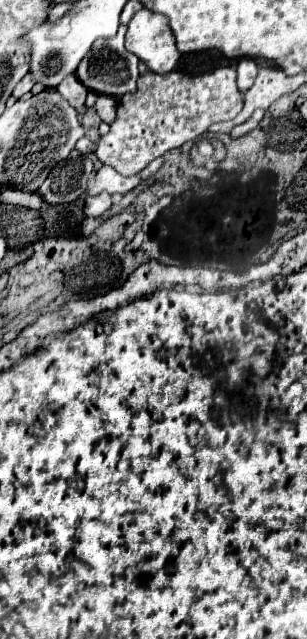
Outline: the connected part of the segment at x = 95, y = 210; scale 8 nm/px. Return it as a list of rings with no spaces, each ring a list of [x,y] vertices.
[[[98,194],[98,196],[92,196],[92,198],[86,198],[86,206],[84,206],[84,214],[88,218],[98,218],[102,216],[108,208],[112,206],[112,198],[110,194]]]

